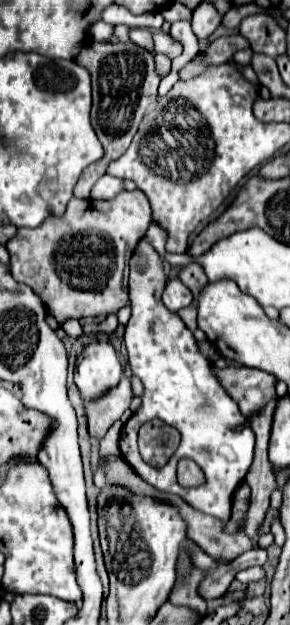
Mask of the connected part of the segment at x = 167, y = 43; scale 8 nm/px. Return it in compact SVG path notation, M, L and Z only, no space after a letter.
M161 29L152 31L152 41L155 53L168 53L171 60L175 58L175 52L183 52L183 46L180 46L182 44L162 33Z

